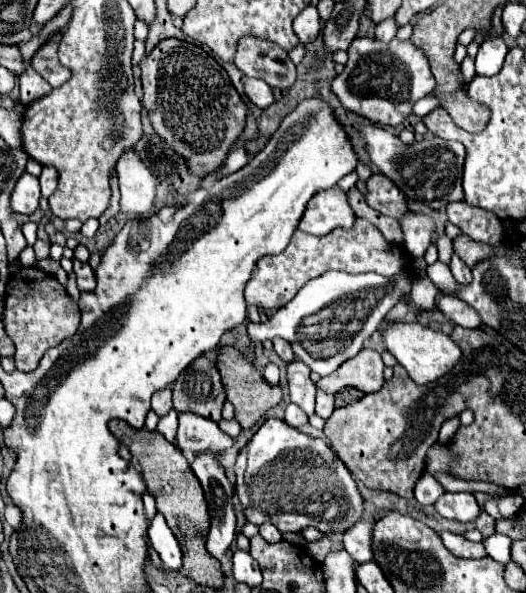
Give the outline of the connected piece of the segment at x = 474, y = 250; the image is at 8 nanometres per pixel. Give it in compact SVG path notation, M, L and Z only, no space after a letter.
M463 233L453 239L453 251L455 251L455 253L459 255L459 259L463 259L469 267L473 267L475 263L487 259L487 257L493 253L493 249L491 249L489 245L485 245L485 243L475 243L475 241L471 241L467 235L463 235Z

